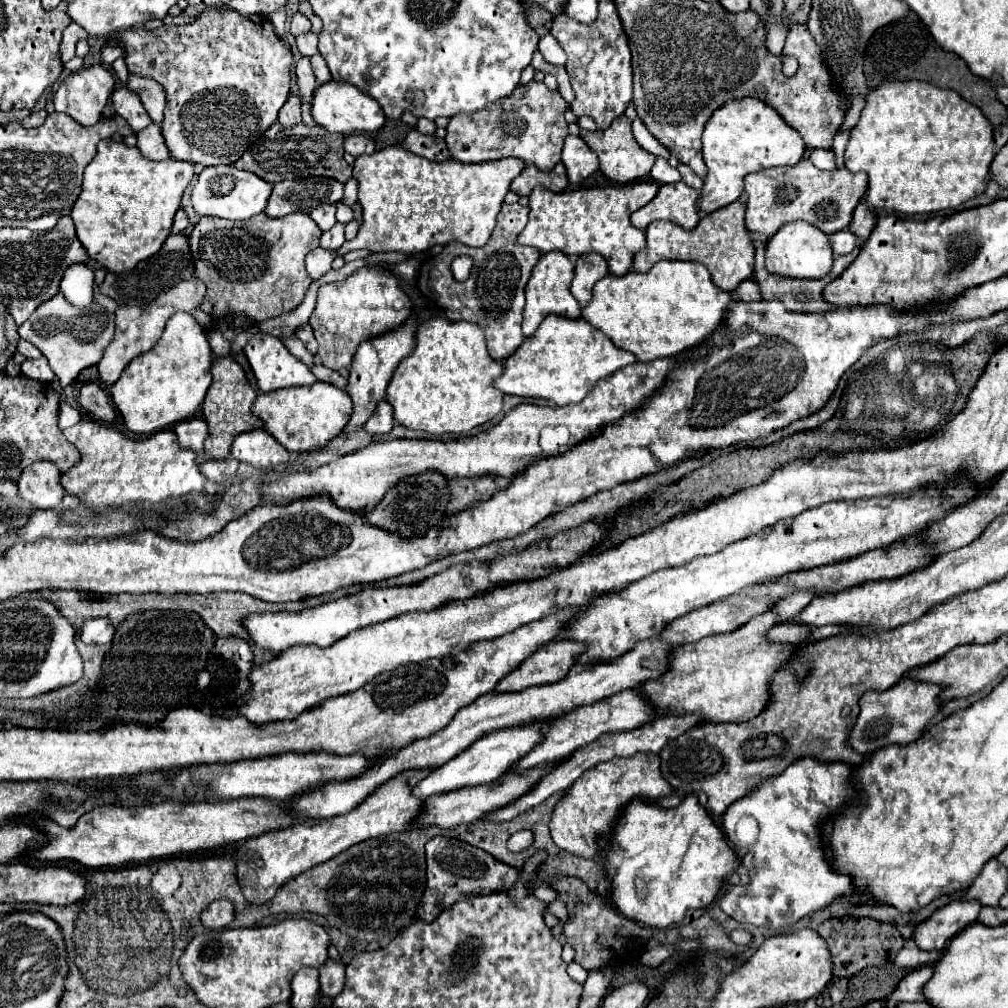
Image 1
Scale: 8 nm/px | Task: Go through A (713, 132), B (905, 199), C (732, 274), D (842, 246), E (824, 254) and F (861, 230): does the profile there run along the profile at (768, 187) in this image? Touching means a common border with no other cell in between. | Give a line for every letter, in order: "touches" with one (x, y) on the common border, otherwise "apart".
A: touches (766, 168)
B: touches (866, 175)
C: touches (744, 220)
D: touches (838, 230)
E: touches (804, 221)
F: touches (853, 212)

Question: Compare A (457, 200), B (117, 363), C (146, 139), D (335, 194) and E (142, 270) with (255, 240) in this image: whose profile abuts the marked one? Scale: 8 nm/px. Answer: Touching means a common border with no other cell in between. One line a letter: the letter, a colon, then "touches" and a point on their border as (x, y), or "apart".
A: touches (305, 265)
B: touches (205, 289)
C: apart
D: touches (286, 214)
E: touches (191, 254)

